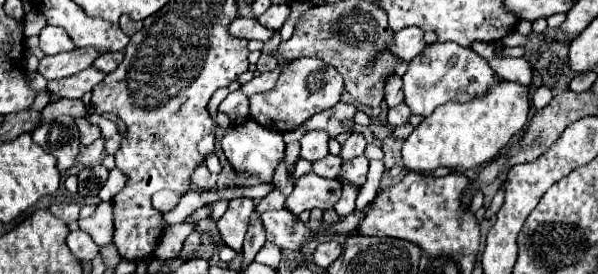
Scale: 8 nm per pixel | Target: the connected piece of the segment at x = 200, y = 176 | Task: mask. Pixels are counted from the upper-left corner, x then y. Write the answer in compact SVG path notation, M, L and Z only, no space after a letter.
M200 163L200 165L194 169L194 173L190 175L190 181L192 181L192 185L196 185L196 187L200 187L200 189L212 189L212 187L216 185L216 175L210 173L204 163Z

